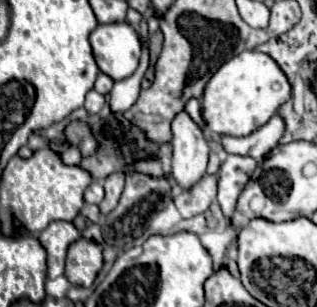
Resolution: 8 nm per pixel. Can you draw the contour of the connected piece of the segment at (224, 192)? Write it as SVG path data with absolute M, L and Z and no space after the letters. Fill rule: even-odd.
M229 155L227 161L221 165L217 201L227 219L233 217L237 197L241 195L249 177L253 175L255 165L257 165L257 161L253 161L253 157L243 157L243 155Z

